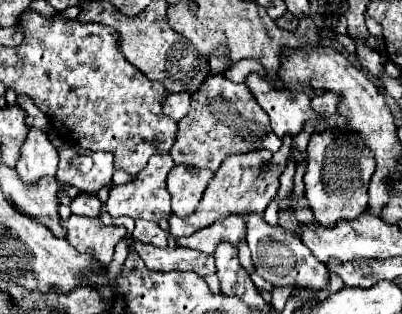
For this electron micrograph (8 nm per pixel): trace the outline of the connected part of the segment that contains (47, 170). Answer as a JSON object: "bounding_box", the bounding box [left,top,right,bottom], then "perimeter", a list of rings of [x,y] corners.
{"bounding_box":[16,129,58,183],"perimeter":[[[30,129],[22,145],[22,157],[16,163],[16,171],[26,183],[38,183],[38,179],[58,171],[58,151],[48,141],[46,133]]]}

